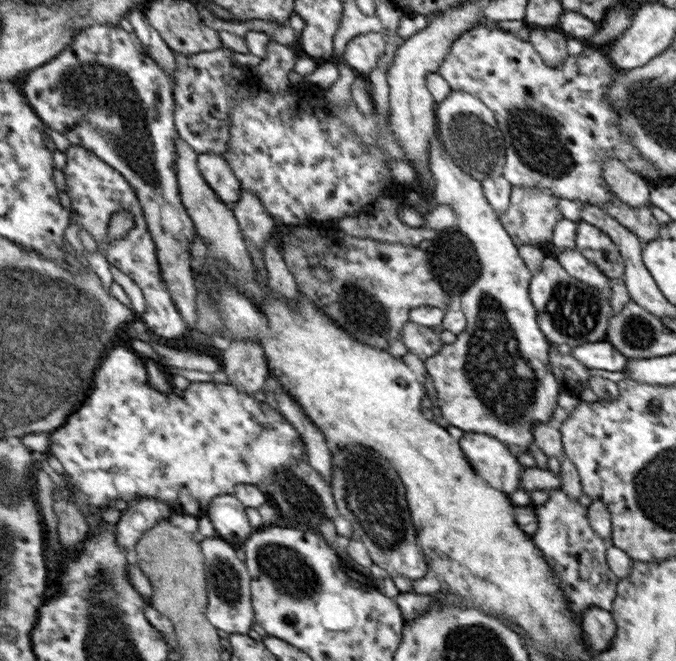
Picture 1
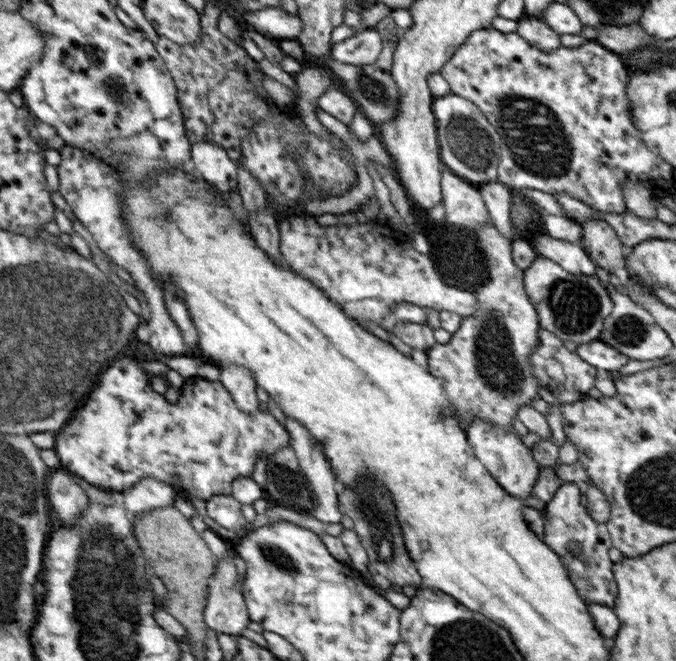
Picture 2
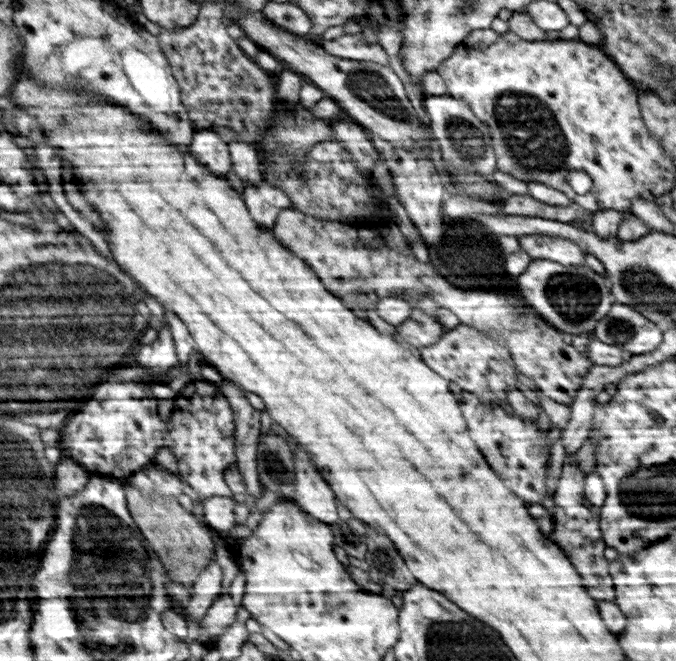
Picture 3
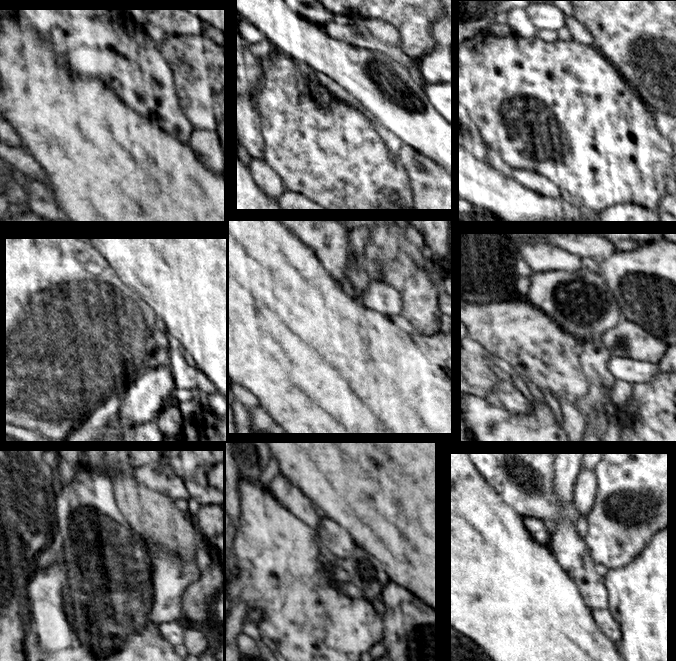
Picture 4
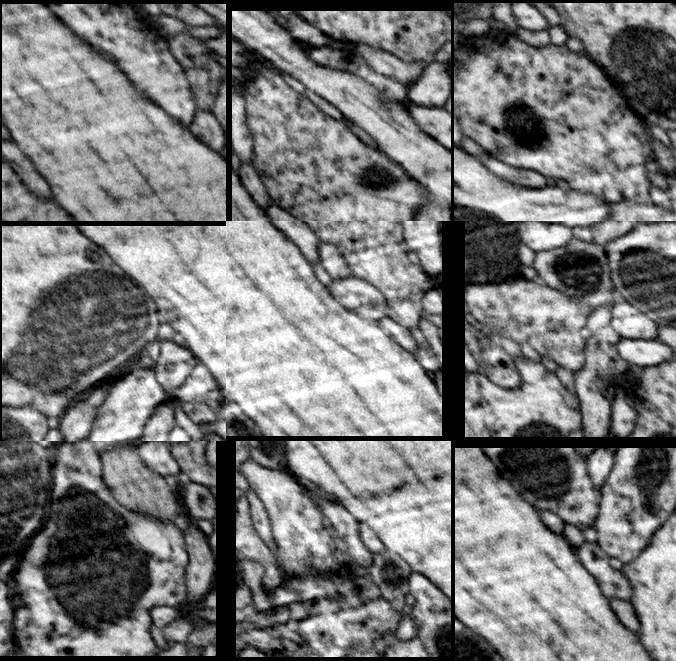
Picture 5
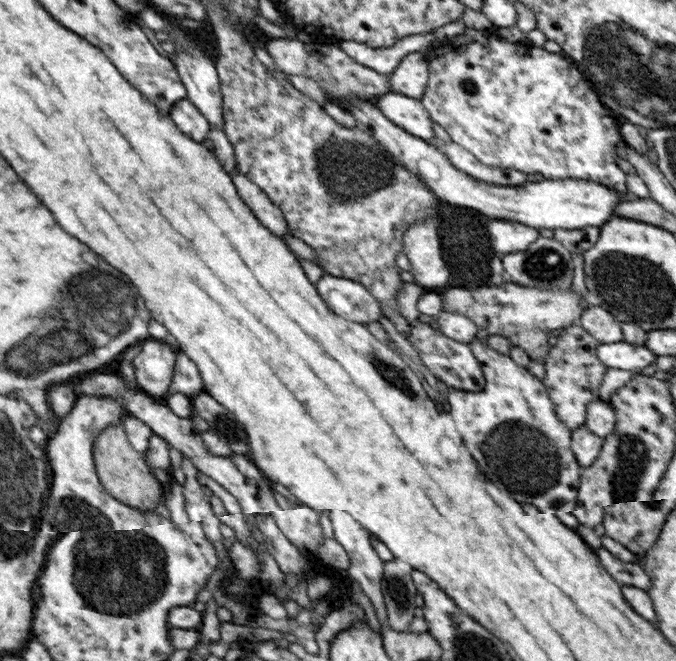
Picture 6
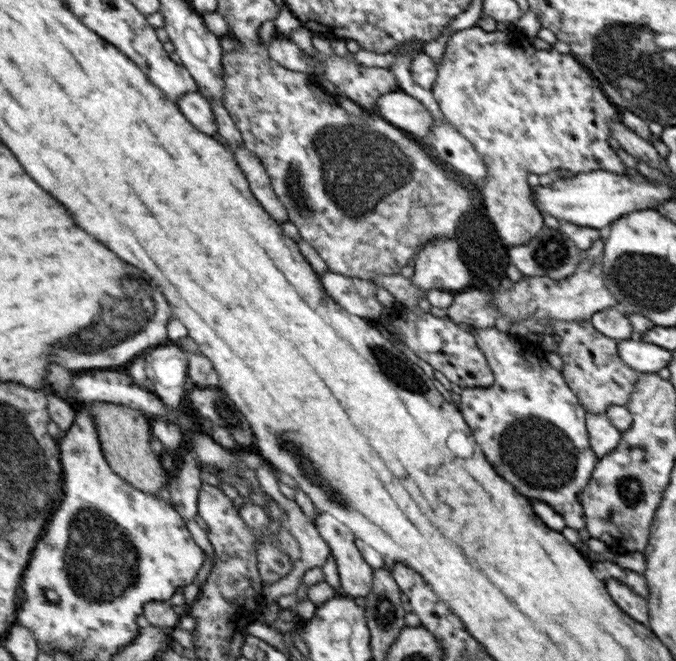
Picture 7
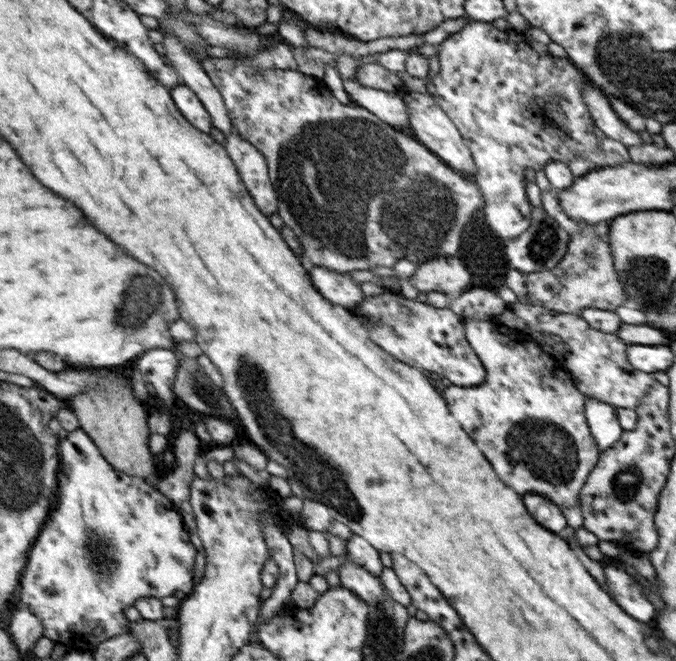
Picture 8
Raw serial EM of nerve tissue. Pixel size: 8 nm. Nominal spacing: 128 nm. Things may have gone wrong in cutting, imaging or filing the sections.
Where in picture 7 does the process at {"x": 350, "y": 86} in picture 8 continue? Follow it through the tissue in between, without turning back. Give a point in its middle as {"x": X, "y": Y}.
{"x": 401, "y": 110}

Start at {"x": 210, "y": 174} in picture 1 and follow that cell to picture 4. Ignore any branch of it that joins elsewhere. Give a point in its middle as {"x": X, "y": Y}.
{"x": 208, "y": 146}

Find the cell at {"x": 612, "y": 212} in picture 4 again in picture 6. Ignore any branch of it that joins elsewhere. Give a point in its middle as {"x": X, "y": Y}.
{"x": 646, "y": 210}

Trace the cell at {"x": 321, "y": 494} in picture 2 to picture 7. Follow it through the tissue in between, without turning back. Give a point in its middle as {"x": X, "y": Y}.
{"x": 357, "y": 578}

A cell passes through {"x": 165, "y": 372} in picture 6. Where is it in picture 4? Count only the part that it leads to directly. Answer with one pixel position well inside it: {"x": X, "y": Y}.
{"x": 186, "y": 377}

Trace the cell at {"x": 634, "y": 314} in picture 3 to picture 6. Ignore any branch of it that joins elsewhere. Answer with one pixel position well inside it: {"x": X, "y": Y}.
{"x": 597, "y": 321}

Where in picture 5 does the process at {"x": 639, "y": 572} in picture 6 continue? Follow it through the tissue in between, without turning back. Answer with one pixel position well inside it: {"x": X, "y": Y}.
{"x": 617, "y": 585}

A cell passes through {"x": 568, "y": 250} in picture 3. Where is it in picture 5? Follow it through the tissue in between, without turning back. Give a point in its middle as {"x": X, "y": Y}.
{"x": 539, "y": 235}

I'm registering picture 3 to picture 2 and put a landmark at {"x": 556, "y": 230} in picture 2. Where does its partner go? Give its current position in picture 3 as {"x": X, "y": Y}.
{"x": 556, "y": 230}

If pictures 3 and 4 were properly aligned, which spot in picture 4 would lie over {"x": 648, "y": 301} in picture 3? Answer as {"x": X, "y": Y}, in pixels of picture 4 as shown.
{"x": 658, "y": 315}

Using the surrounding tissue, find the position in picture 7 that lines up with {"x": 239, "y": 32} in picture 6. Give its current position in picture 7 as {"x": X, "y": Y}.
{"x": 253, "y": 31}

